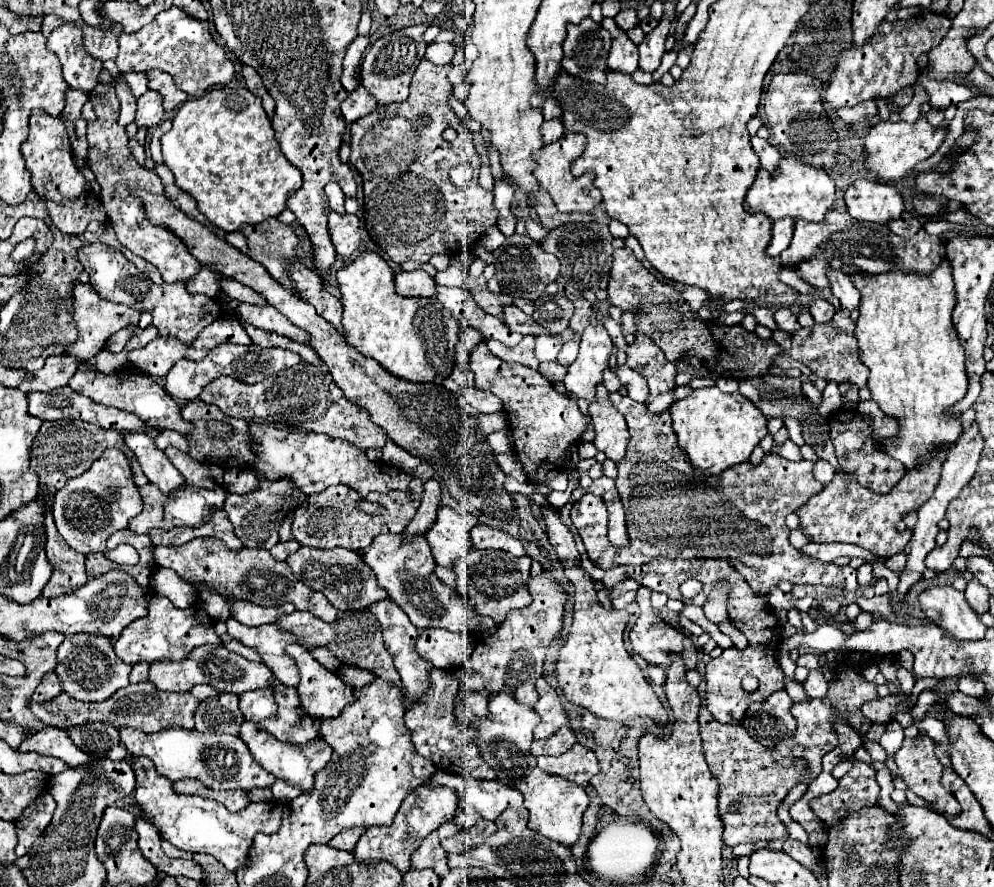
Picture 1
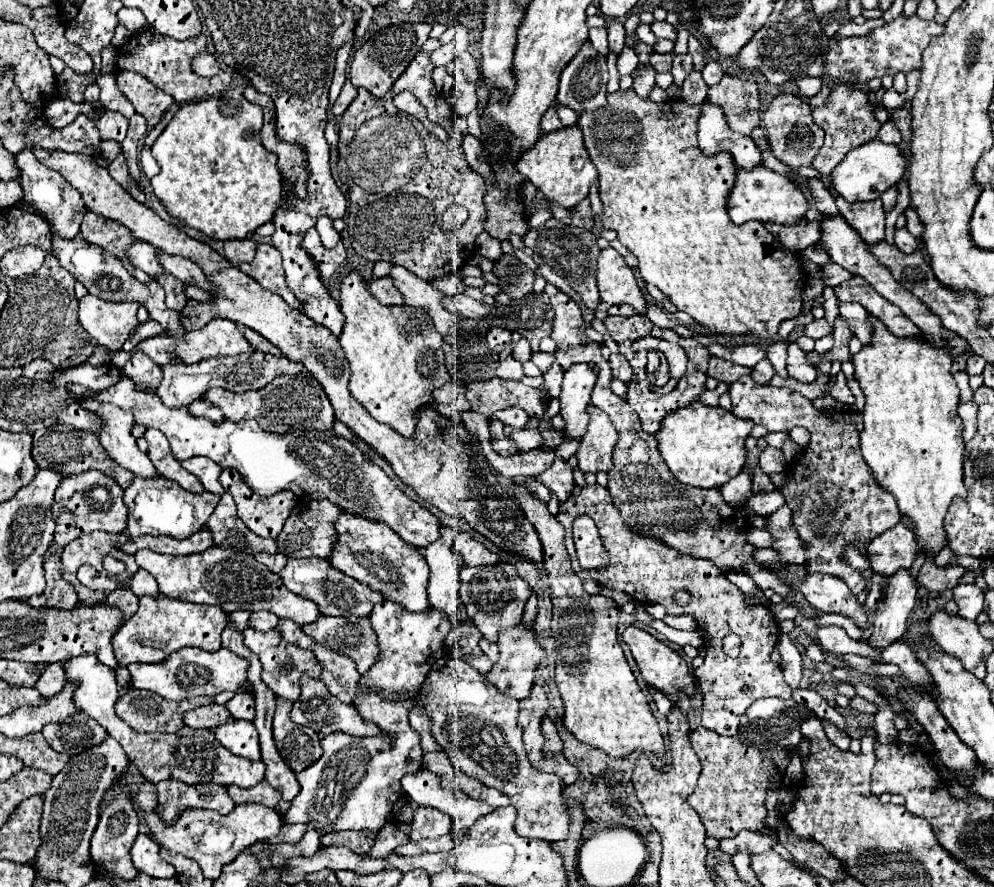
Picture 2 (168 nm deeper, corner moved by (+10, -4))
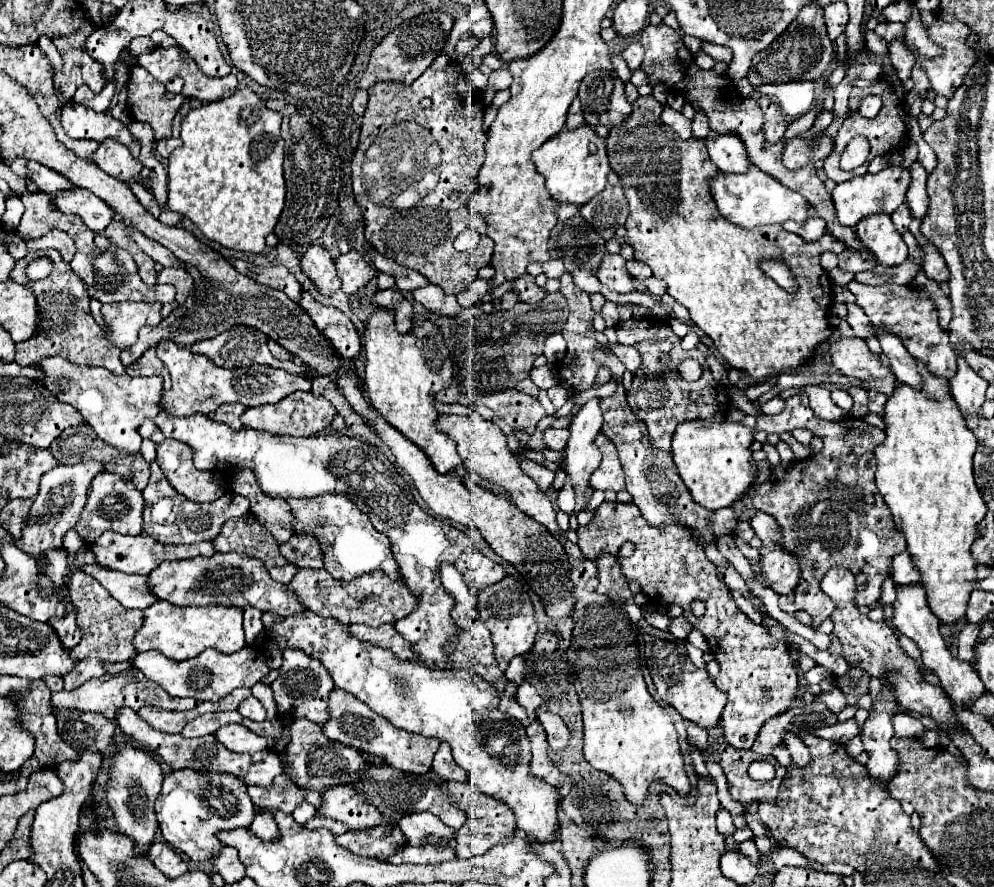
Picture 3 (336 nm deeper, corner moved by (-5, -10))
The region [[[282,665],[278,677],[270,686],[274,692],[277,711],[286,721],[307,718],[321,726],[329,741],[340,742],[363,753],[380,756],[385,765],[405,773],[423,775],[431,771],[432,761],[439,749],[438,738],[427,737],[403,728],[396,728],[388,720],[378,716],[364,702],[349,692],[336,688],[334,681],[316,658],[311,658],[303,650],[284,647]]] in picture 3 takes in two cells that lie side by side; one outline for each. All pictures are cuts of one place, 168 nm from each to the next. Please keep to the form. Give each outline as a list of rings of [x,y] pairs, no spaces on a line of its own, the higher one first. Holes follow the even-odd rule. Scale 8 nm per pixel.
[[[284,647],[281,651],[282,665],[278,670],[279,675],[270,684],[278,714],[286,721],[307,718],[321,726],[329,718],[328,696],[335,687],[334,681],[322,662],[311,658],[303,650]]]
[[[334,687],[328,696],[329,718],[321,724],[321,730],[329,741],[340,742],[363,753],[380,756],[385,765],[405,773],[423,775],[431,771],[432,761],[439,749],[438,738],[427,737],[403,728],[396,728],[388,720],[378,716],[364,702],[349,692]]]

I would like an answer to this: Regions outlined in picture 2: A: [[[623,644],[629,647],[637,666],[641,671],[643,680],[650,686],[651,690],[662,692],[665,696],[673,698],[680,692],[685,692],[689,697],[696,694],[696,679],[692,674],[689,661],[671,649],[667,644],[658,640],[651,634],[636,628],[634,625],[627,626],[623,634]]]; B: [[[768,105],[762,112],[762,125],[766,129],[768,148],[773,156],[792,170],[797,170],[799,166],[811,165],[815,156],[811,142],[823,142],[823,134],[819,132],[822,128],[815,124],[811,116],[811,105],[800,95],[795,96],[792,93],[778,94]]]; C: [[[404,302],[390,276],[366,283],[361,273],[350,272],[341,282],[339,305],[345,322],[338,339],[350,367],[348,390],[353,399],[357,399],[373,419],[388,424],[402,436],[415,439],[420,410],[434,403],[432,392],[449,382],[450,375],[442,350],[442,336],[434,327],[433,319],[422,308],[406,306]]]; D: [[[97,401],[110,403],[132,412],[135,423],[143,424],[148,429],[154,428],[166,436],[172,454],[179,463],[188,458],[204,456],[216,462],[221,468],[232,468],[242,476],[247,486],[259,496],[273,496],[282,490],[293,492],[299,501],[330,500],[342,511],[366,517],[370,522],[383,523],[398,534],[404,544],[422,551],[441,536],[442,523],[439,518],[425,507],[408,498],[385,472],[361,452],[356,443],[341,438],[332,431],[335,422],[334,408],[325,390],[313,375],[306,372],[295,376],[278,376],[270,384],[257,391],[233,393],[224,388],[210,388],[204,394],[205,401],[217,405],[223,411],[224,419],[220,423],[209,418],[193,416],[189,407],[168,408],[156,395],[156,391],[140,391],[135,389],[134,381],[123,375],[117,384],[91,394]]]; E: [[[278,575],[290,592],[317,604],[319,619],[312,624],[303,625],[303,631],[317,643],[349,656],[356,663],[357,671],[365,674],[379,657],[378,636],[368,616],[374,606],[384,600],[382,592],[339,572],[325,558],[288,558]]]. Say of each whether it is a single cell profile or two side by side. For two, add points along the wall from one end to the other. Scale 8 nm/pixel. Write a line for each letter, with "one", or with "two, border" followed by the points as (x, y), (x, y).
A: one
B: one
C: two, border (368, 283), (368, 291), (382, 303), (403, 305)
D: two, border (224, 419), (238, 421), (252, 418), (267, 431), (282, 434), (311, 429), (331, 431)
E: two, border (320, 615), (365, 615), (367, 617)

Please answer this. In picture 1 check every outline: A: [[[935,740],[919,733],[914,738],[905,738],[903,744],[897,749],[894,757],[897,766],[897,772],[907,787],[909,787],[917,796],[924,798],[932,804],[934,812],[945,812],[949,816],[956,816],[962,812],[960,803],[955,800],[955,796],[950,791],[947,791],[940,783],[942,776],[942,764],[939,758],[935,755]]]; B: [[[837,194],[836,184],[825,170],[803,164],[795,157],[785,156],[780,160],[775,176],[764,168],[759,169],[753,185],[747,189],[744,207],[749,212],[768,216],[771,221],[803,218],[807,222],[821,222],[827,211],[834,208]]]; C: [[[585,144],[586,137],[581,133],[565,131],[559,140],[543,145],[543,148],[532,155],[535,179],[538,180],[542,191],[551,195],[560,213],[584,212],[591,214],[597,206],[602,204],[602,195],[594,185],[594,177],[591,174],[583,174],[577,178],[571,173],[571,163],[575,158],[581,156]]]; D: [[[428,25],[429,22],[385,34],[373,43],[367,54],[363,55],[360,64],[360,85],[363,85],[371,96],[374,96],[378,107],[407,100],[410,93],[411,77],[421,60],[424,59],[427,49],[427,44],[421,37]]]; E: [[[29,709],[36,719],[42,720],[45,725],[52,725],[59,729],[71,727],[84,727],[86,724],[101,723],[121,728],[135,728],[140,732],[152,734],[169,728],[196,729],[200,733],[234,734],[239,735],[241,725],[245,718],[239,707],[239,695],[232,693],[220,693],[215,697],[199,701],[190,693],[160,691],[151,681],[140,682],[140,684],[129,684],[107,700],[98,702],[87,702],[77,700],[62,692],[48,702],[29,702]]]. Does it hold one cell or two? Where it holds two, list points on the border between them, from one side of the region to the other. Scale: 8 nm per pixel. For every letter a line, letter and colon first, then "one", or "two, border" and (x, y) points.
A: one
B: one
C: one
D: one
E: two, border (199, 701), (193, 713), (194, 728)

